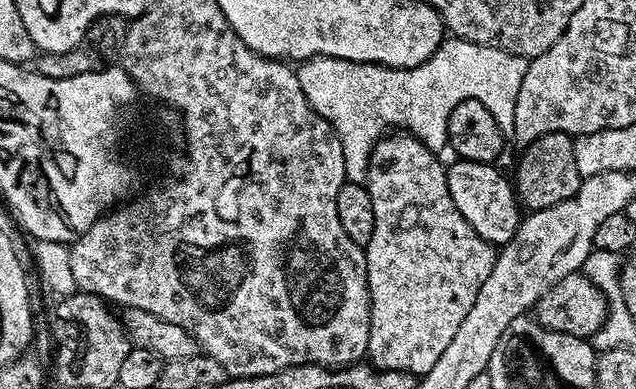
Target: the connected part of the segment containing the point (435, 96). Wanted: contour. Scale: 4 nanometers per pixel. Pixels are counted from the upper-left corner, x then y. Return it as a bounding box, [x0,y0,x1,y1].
[296,38,528,184]

